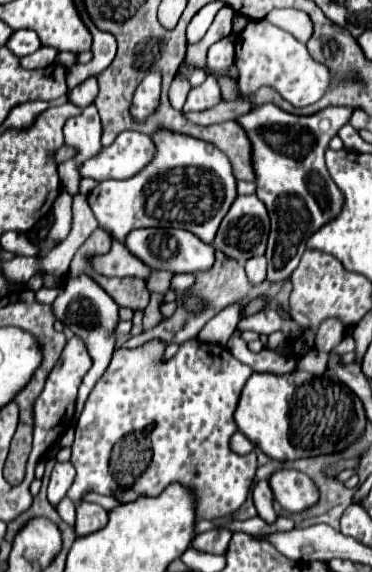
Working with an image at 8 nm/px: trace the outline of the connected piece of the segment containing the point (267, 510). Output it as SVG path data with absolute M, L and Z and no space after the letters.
M260 481L254 491L252 491L252 497L254 497L254 505L258 509L258 515L268 521L268 523L274 523L278 513L274 511L274 495L272 495L272 489L268 485L268 481Z

